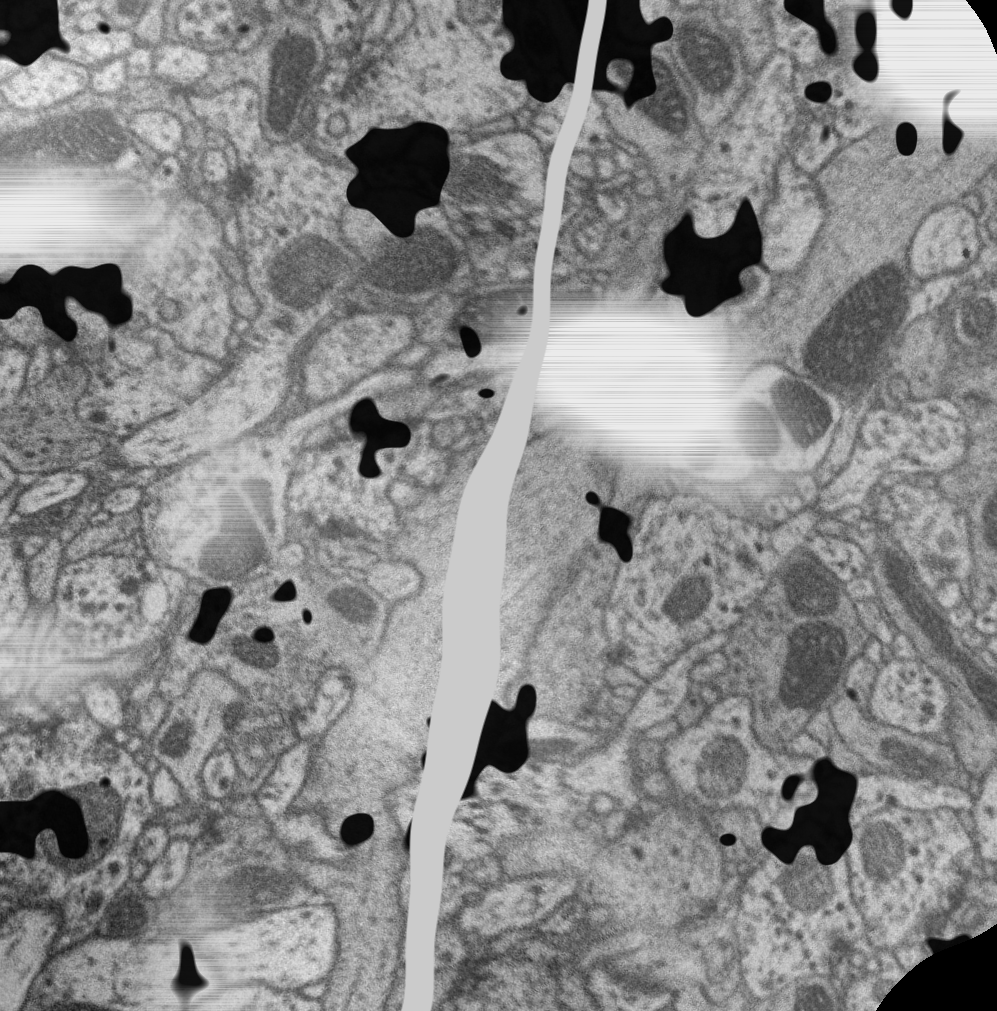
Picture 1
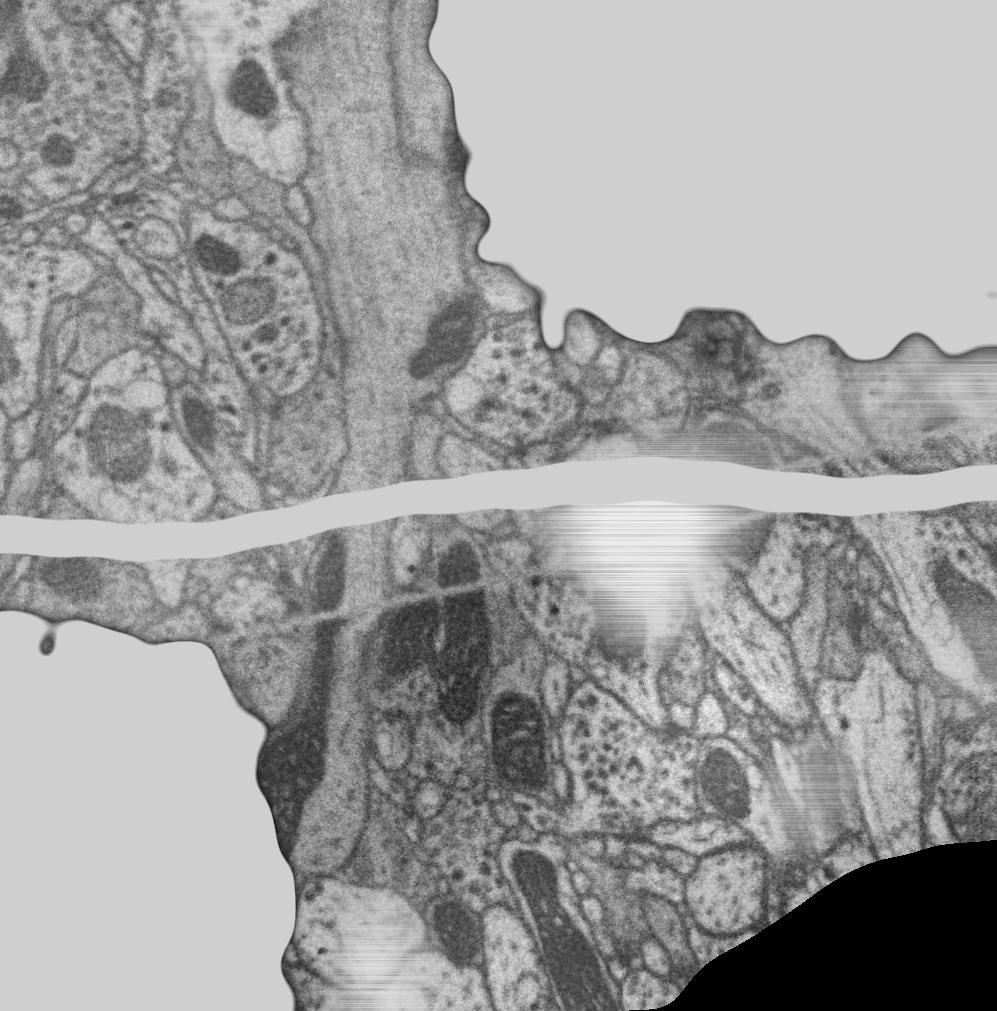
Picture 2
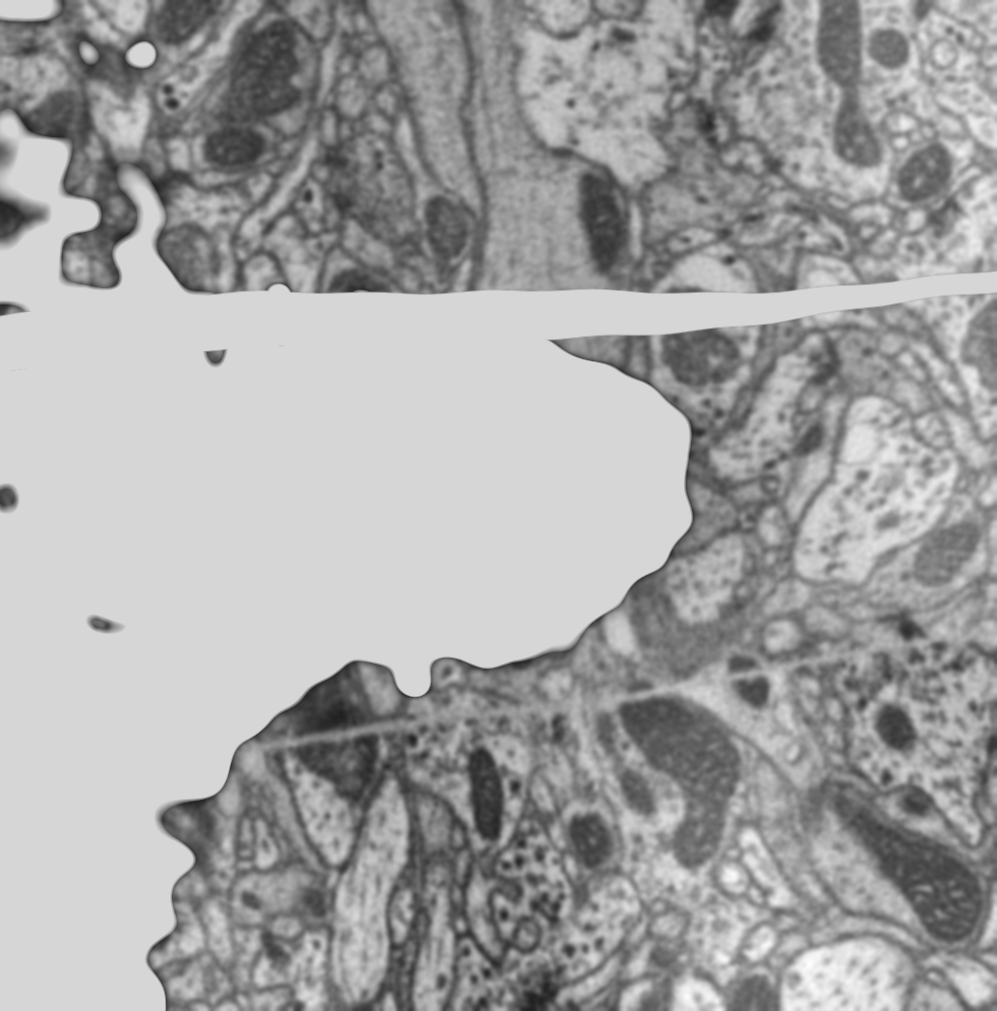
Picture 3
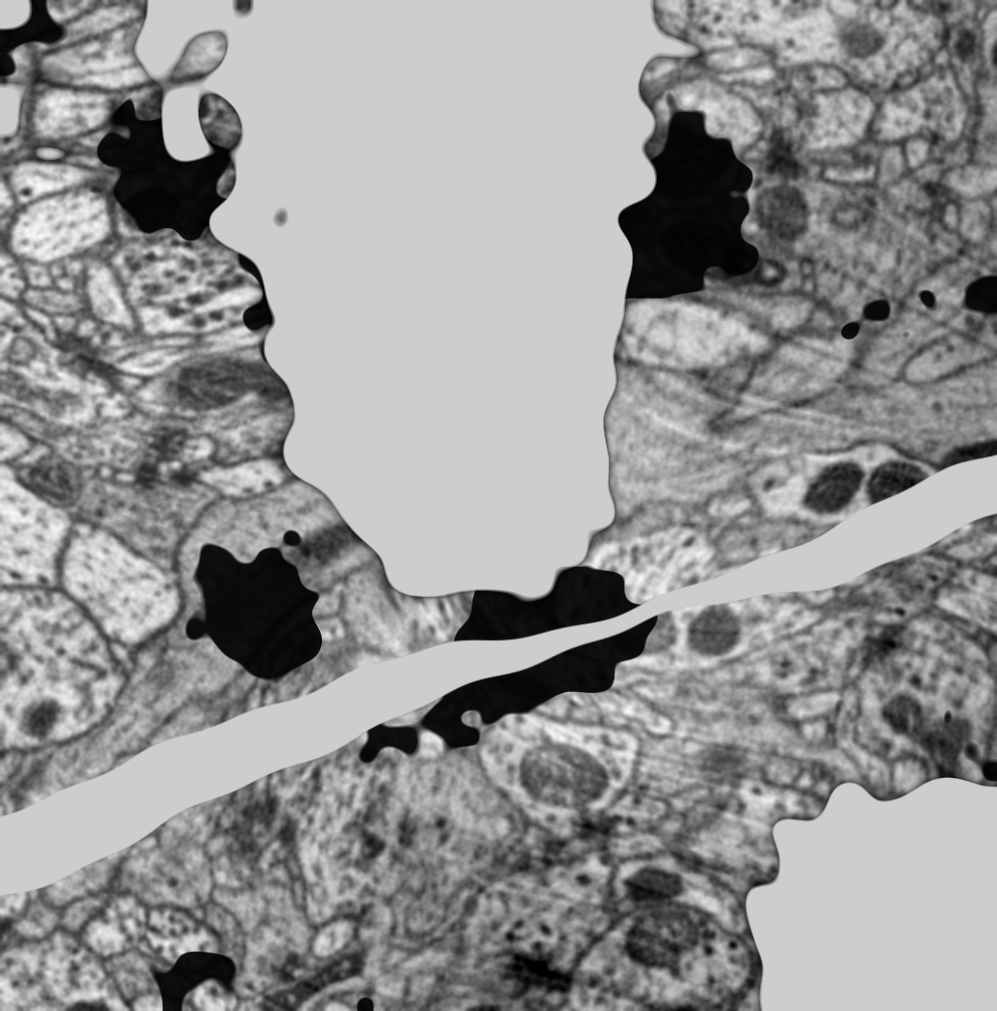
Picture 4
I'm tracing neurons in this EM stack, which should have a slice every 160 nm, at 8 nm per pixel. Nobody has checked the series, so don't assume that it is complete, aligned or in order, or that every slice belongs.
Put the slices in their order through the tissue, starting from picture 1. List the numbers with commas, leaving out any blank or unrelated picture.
1, 4, 2, 3

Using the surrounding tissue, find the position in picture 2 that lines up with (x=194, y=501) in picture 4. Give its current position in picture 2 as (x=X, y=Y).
(x=392, y=820)

